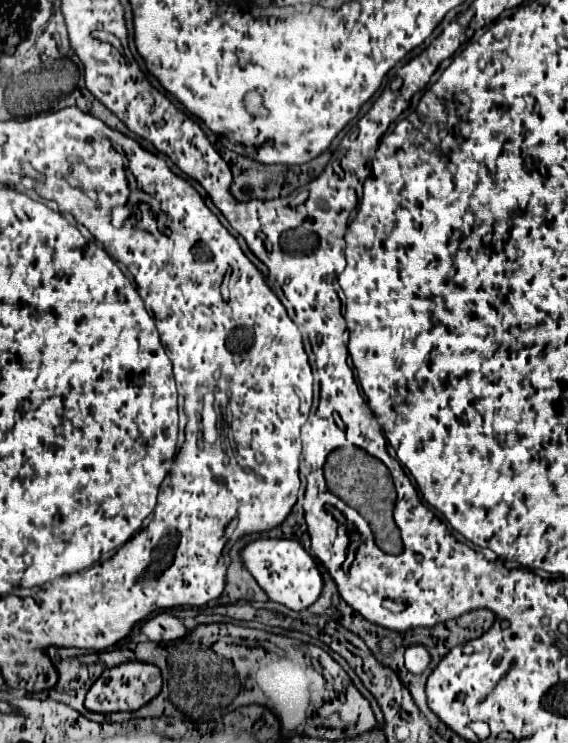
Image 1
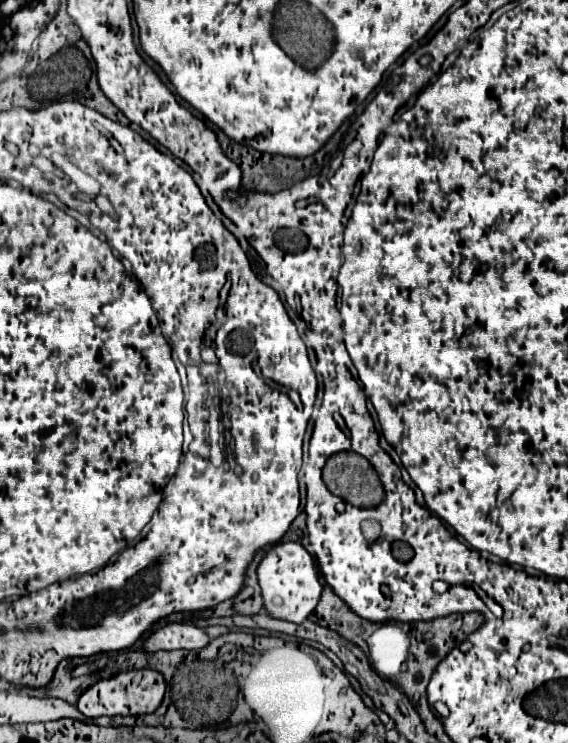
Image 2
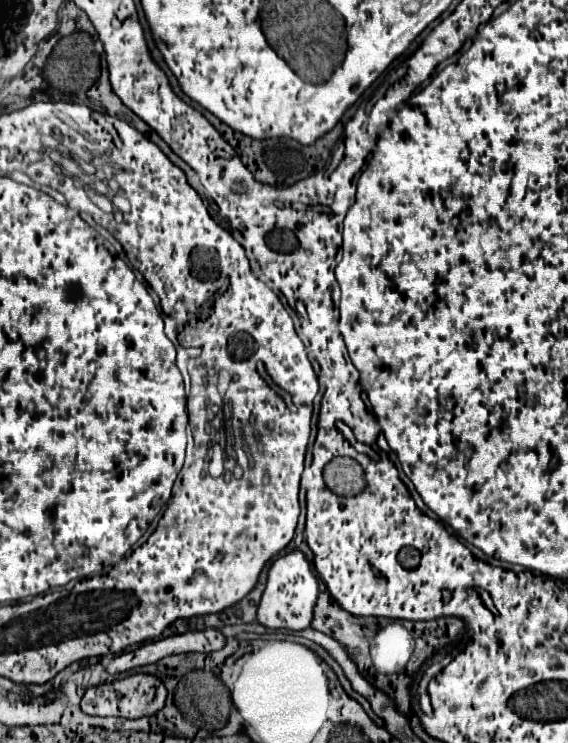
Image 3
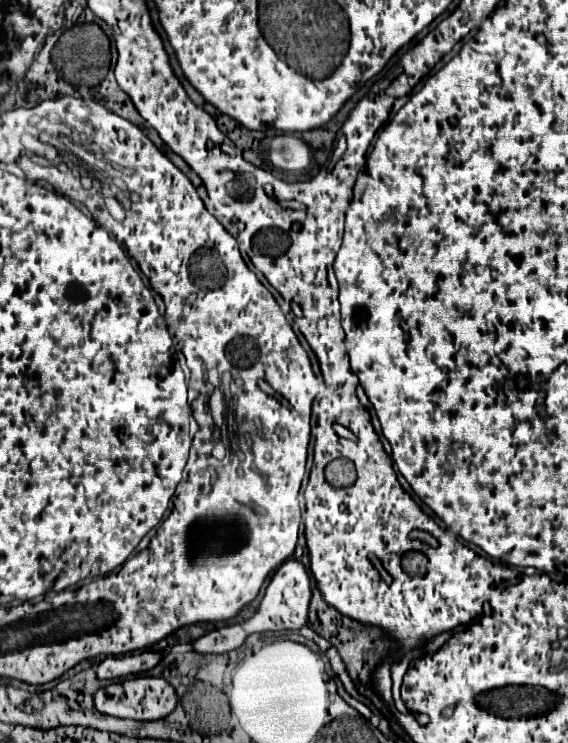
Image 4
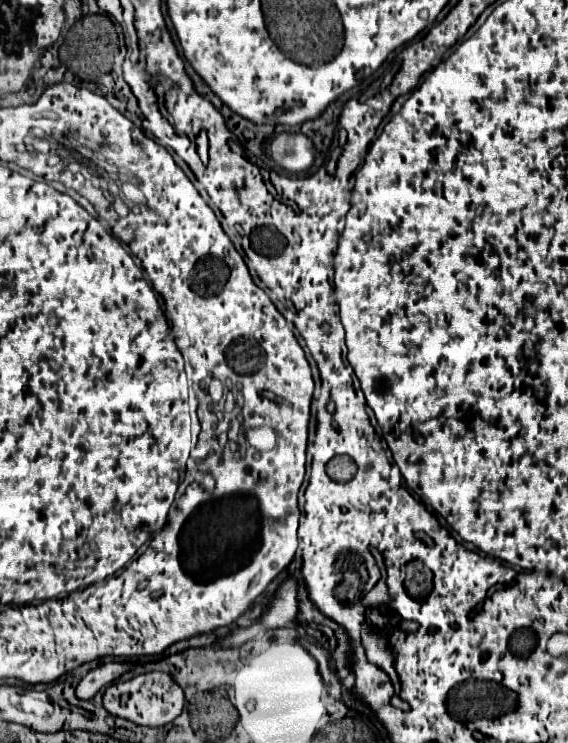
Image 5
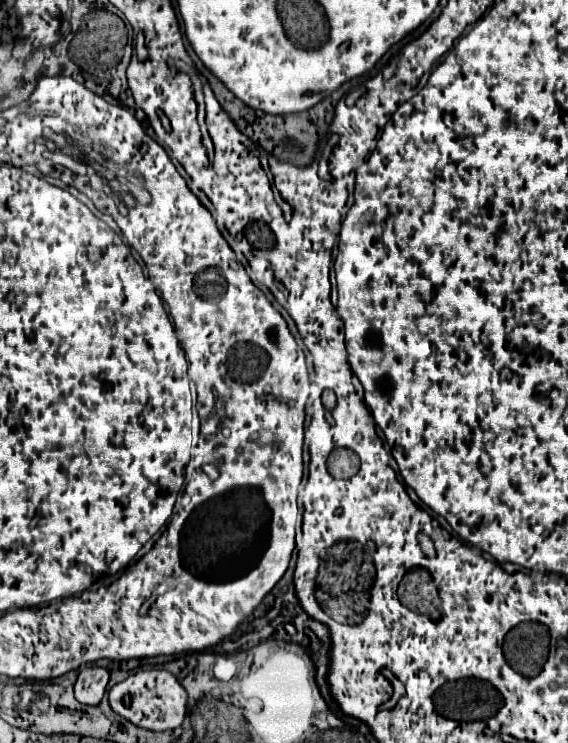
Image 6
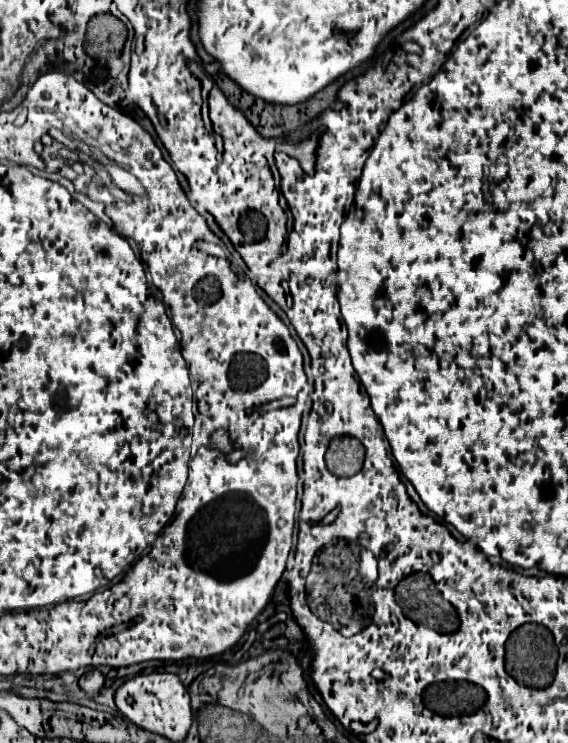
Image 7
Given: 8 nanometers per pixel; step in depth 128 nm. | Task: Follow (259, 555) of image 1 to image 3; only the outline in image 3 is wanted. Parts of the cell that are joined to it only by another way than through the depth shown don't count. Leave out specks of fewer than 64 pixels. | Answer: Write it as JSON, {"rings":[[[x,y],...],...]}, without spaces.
{"rings":[[[300,550],[288,552],[276,558],[268,570],[268,584],[258,604],[256,622],[272,630],[278,630],[278,628],[304,630],[312,622],[312,610],[314,610],[316,598],[318,598],[318,578],[312,572],[312,566],[308,564],[308,560]]]}

